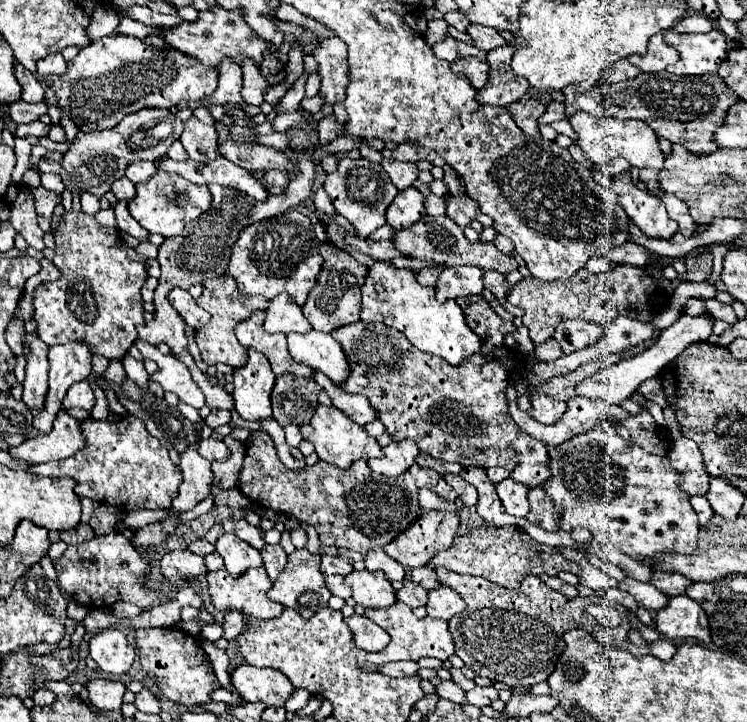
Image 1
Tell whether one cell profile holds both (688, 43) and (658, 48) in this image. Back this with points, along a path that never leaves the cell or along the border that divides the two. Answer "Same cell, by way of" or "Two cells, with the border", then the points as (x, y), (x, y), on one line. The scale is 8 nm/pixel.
Two cells, with the border (664, 31), (664, 39), (667, 41), (667, 44), (670, 44), (673, 48), (676, 48), (680, 54), (680, 60), (676, 64), (667, 66), (667, 68)

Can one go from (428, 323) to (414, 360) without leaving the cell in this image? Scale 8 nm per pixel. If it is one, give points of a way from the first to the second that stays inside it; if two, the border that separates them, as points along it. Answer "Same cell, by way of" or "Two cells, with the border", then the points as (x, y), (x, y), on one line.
Two cells, with the border (386, 324), (388, 327), (401, 331), (407, 337), (407, 340), (419, 348), (420, 351), (440, 356), (446, 360), (446, 363), (455, 366)

